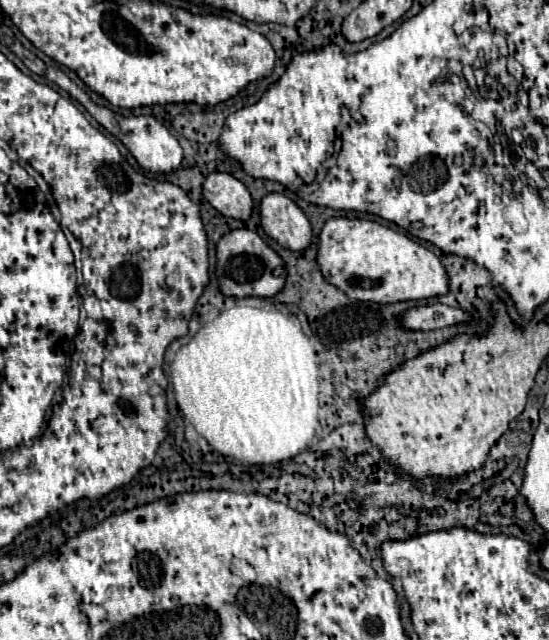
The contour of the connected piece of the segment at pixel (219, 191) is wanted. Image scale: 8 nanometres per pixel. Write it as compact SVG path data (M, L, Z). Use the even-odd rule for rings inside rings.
M213 172L205 178L203 198L227 218L247 220L253 210L253 200L245 184L225 172Z

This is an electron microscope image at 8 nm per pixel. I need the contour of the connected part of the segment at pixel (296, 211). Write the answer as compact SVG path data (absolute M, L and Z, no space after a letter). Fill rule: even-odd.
M267 194L261 200L261 228L279 246L305 250L311 242L311 224L303 210L283 194Z

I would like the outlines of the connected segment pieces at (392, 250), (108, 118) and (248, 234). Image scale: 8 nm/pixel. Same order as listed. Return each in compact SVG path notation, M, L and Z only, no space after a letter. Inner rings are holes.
M327 220L319 234L317 264L331 286L337 286L349 298L361 302L391 304L401 300L425 300L447 292L445 268L433 252L373 220Z
M75 84L75 90L69 90L71 98L75 98L79 104L85 106L85 110L107 130L111 132L117 140L121 140L125 144L125 148L133 154L133 158L137 160L137 164L151 172L151 174L169 174L173 168L179 168L181 160L183 160L183 150L179 146L179 142L175 136L169 136L169 130L155 120L153 116L121 116L111 112L109 108L101 108L95 102L89 100L89 96Z
M231 230L217 242L217 266L215 274L223 296L275 296L285 284L285 266L275 250L271 250L251 230Z

